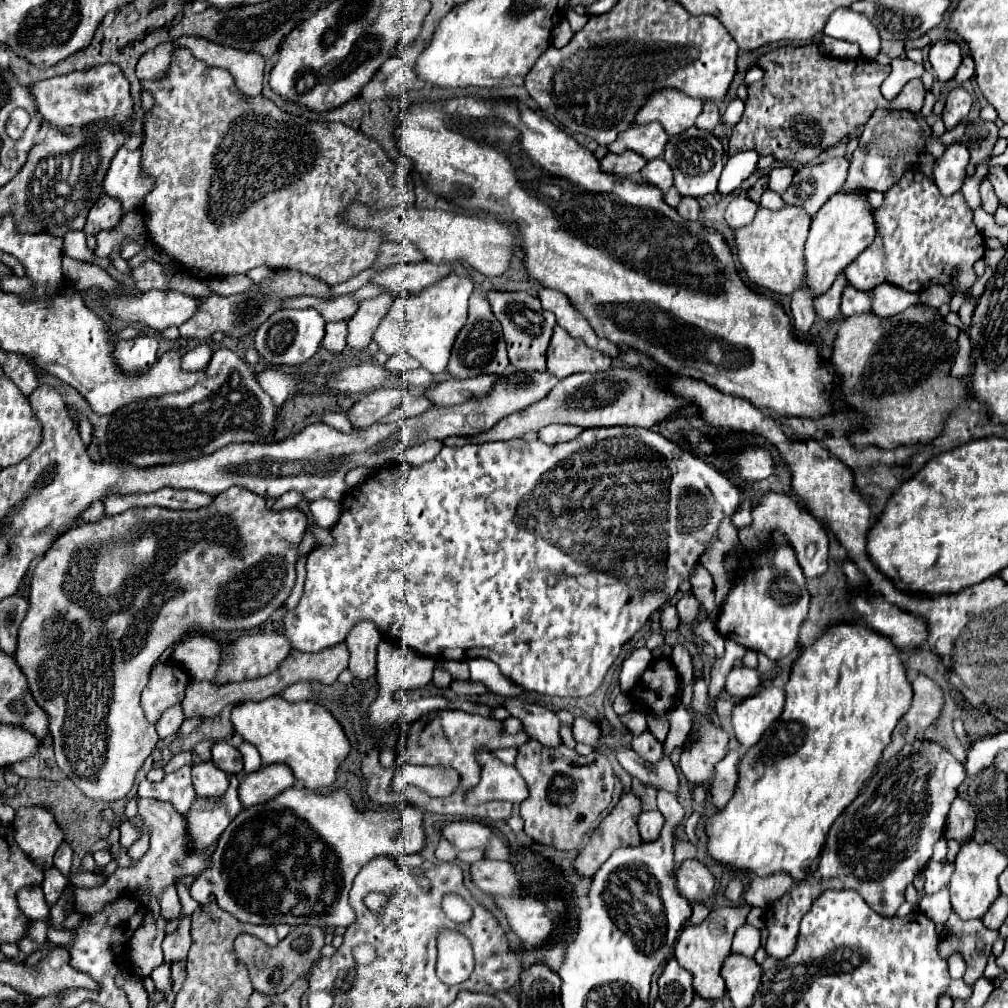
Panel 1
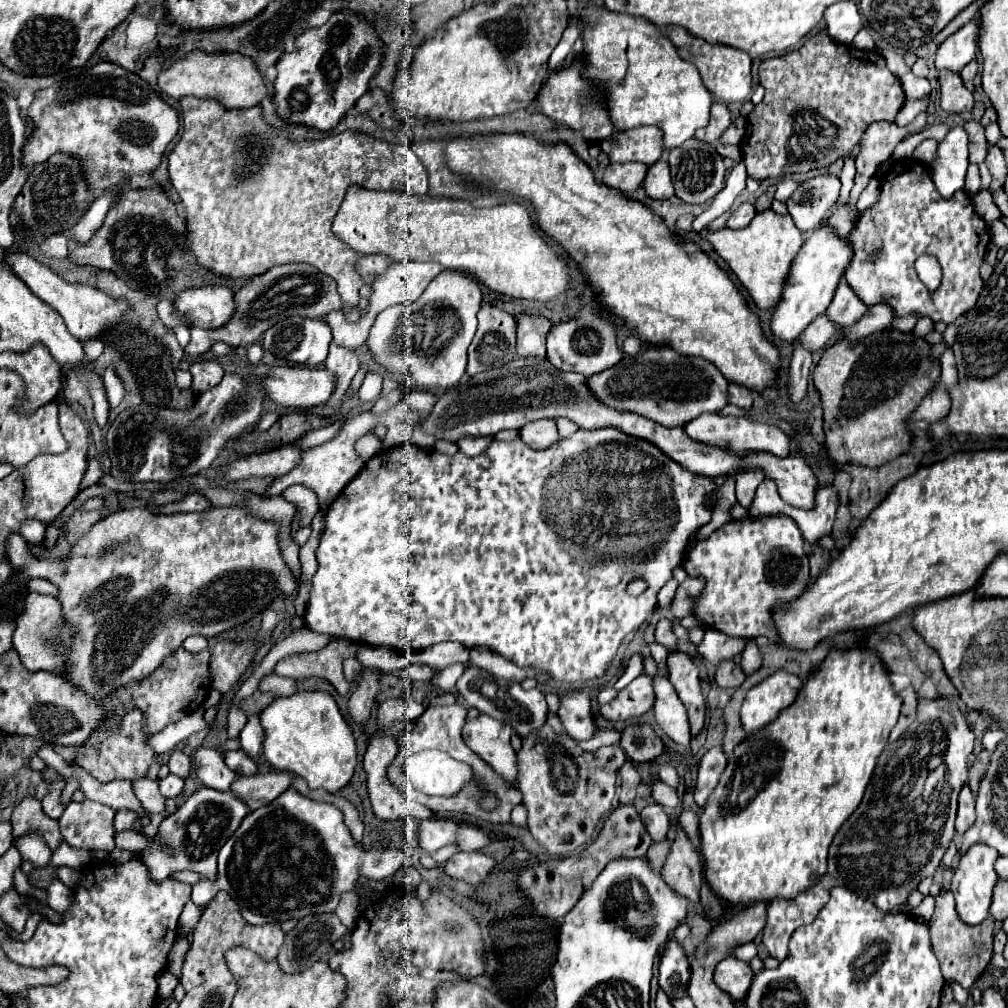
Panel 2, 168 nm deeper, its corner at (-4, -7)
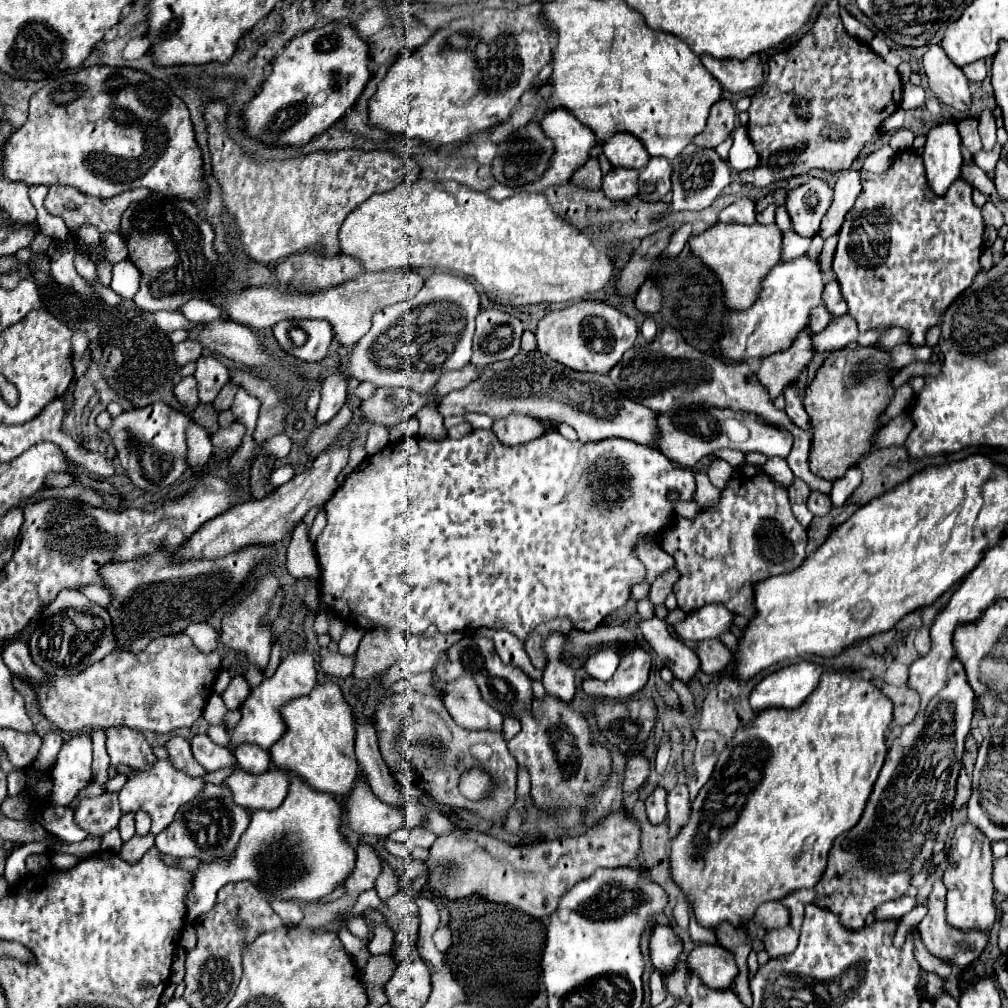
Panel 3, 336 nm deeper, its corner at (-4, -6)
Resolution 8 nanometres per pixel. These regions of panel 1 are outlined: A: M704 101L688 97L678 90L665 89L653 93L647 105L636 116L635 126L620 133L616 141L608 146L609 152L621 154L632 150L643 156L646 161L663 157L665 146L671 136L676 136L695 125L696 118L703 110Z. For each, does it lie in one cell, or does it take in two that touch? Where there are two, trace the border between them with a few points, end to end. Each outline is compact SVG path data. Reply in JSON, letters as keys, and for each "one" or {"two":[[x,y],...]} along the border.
{"A":{"two":[[635,125],[657,121],[668,137]]}}

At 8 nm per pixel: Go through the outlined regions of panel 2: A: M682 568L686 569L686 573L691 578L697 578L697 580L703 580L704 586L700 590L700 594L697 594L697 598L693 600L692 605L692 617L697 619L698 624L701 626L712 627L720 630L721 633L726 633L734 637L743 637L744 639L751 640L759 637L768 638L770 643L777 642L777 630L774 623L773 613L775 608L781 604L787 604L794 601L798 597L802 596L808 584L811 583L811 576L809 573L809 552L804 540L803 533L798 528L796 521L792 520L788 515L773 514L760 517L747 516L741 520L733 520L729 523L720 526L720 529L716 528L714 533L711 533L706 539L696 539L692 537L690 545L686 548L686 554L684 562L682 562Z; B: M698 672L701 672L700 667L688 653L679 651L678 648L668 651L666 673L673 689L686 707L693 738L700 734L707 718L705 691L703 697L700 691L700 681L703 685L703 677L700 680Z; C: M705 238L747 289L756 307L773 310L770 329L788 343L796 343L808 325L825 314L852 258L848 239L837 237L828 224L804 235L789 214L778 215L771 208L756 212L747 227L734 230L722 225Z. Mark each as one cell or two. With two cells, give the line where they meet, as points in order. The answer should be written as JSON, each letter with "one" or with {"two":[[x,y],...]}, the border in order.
{"A":"one","B":"one","C":{"two":[[804,235],[797,253],[791,260],[784,278],[783,288],[773,309]]}}

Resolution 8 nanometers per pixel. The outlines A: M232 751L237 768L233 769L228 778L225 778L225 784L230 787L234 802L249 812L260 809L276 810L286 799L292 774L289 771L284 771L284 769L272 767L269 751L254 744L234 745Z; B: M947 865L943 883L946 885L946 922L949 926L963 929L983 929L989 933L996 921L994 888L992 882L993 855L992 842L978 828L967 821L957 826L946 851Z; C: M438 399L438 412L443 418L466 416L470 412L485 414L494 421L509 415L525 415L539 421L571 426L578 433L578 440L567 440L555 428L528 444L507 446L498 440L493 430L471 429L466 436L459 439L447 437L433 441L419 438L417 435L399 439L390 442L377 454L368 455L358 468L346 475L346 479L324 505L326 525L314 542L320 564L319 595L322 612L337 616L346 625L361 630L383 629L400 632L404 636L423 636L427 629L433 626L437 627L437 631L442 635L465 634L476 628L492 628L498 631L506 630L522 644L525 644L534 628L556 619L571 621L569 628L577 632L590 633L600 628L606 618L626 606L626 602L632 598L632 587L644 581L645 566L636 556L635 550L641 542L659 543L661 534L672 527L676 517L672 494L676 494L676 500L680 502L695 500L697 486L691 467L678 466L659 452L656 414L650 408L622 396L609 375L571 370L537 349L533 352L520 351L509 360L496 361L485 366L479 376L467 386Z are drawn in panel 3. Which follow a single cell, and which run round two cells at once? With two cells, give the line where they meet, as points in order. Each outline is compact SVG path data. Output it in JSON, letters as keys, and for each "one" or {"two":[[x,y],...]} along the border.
{"A":{"two":[[237,767],[249,773],[260,773],[272,767]]},"B":"one","C":{"two":[[578,440],[588,442],[617,436],[657,448]]}}

